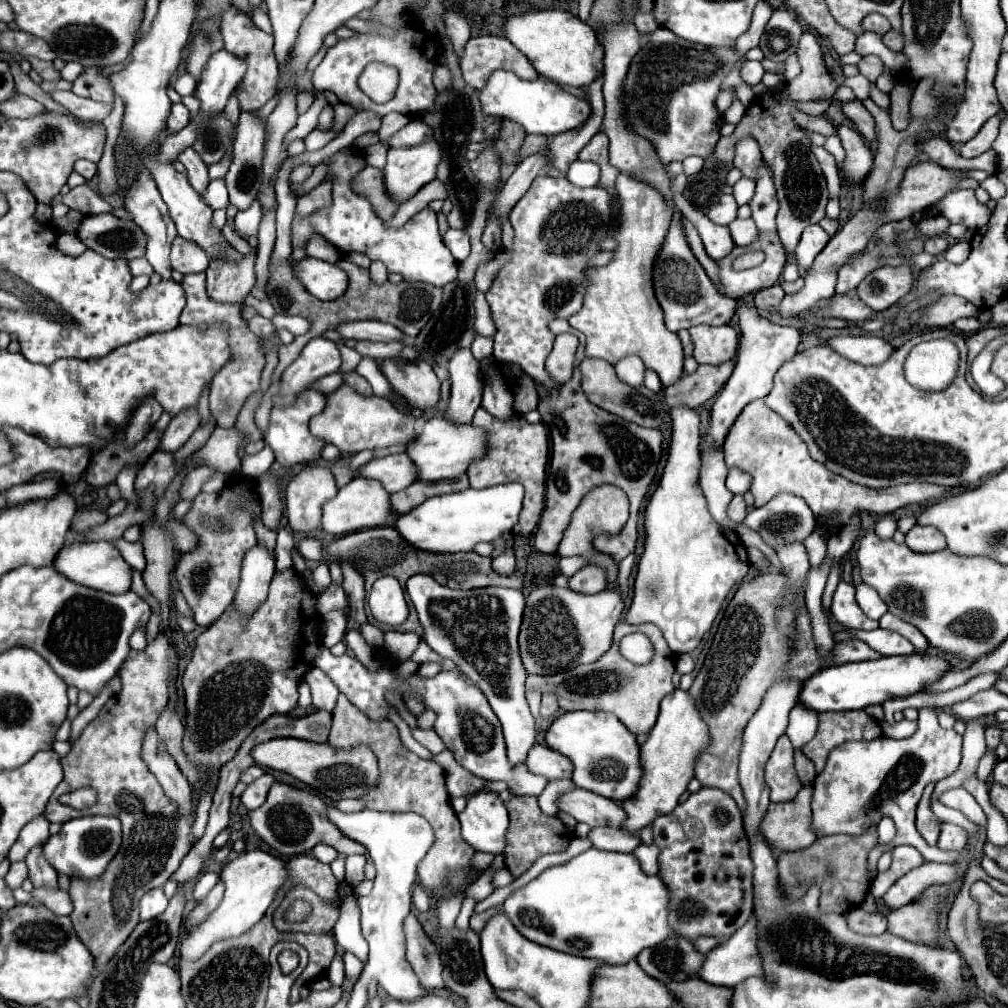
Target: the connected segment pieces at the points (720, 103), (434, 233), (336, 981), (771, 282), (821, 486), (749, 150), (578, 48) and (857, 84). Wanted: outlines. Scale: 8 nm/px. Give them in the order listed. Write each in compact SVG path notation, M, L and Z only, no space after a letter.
M734 90L720 91L715 100L715 105L720 115L723 115L725 111L731 106L734 95Z
M337 152L329 160L329 172L335 174L333 180L333 204L329 208L317 210L313 216L303 218L295 216L293 220L293 246L305 244L313 232L323 234L333 246L343 252L365 252L371 260L385 262L389 272L397 272L405 282L425 282L437 288L453 282L457 278L457 260L451 256L449 248L443 244L441 234L437 230L437 214L429 208L415 214L401 230L389 230L383 226L383 220L377 218L373 208L369 208L367 200L349 192L349 180L365 166L365 160L355 154Z
M337 953L334 957L329 970L327 971L327 978L333 985L340 986L342 985L345 978L344 964L342 961L341 954Z
M759 232L757 240L751 244L751 250L763 250L767 254L765 262L757 268L751 270L743 270L743 272L735 272L731 268L733 258L737 258L739 254L747 252L747 246L743 248L733 248L731 254L727 254L723 260L719 260L719 284L717 290L723 296L741 300L747 294L753 294L757 290L775 286L781 278L787 254L781 246L781 240L777 236L777 232Z
M763 398L759 400L753 400L745 406L745 410L737 416L737 420L733 422L733 426L729 428L727 436L725 436L725 444L723 444L723 452L725 452L725 462L727 466L733 466L733 468L739 468L743 472L749 472L753 482L751 482L751 494L755 496L755 506L763 506L769 502L769 494L783 494L783 492L789 492L789 494L797 494L801 496L807 506L813 510L813 514L817 518L821 516L827 516L827 514L833 514L837 512L837 516L833 518L835 520L835 526L841 528L845 526L851 516L855 512L875 512L875 514L891 514L893 510L897 508L903 508L903 506L909 506L909 504L921 504L921 502L927 502L931 498L939 498L943 494L949 492L949 488L945 486L937 486L937 484L901 484L901 486L893 486L893 488L881 488L881 490L875 490L875 488L865 488L861 484L855 484L839 474L833 474L831 470L827 470L821 462L813 460L807 452L807 444L797 436L797 432L779 416L775 414Z
M745 136L735 144L735 168L739 168L743 176L753 178L759 160L761 160L761 150L753 136Z
M565 10L527 12L527 16L509 16L505 22L507 38L529 58L539 76L561 86L591 84L603 72L603 46L595 30Z
M855 74L851 78L845 78L845 86L849 86L859 100L865 100L869 98L871 83L869 80L865 80L861 74Z

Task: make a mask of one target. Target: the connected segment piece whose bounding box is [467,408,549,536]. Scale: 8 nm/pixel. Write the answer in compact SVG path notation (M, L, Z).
M477 408L473 416L473 424L487 430L489 436L489 454L487 458L473 462L469 466L469 480L471 486L497 486L507 482L521 482L525 486L525 498L523 498L523 510L521 520L517 522L517 528L513 528L515 534L529 536L531 530L539 522L539 514L543 510L543 492L545 492L545 464L549 456L549 442L547 442L547 428L543 422L529 424L521 414L513 414L509 420L499 420L491 416L485 408Z

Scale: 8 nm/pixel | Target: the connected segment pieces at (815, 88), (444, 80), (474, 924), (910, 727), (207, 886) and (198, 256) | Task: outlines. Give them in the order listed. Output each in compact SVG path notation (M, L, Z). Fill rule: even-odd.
M805 32L801 36L797 58L801 62L801 74L793 82L787 82L789 98L815 100L833 96L833 92L839 88L839 82L829 74L823 60L821 44L813 32Z
M439 66L437 72L435 72L435 80L433 80L433 82L435 82L435 86L437 86L439 92L447 90L447 88L451 86L451 82L453 82L453 74L451 74L451 70L445 68L445 66Z
M489 908L489 910L481 912L481 914L475 914L475 916L471 918L471 930L479 934L479 932L483 930L483 926L489 922L489 918L493 918L493 916L499 914L499 912L501 912L501 908Z
M901 720L901 722L895 722L895 724L883 722L883 728L881 730L889 738L909 738L911 734L915 734L917 722L911 722L911 720Z
M215 870L201 874L199 880L197 880L197 884L195 884L195 892L193 892L195 900L201 902L201 900L207 896L207 892L213 888L213 884L215 884L217 880L219 880L219 872L215 872Z
M177 236L171 244L171 268L181 274L205 272L209 266L209 254L191 240Z

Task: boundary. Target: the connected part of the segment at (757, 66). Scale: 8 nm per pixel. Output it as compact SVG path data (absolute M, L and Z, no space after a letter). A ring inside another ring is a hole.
M745 60L743 68L741 68L741 78L745 84L753 86L753 84L759 84L761 78L763 78L765 70L761 66L761 62L753 62L753 60Z

